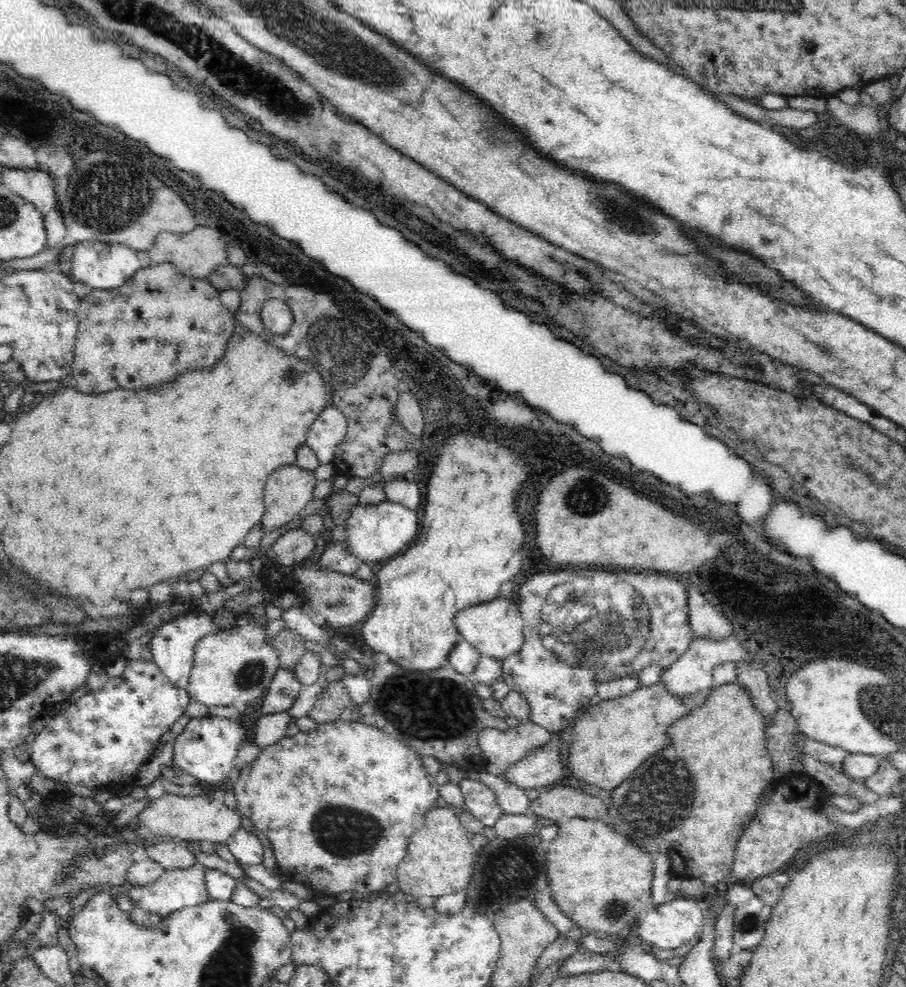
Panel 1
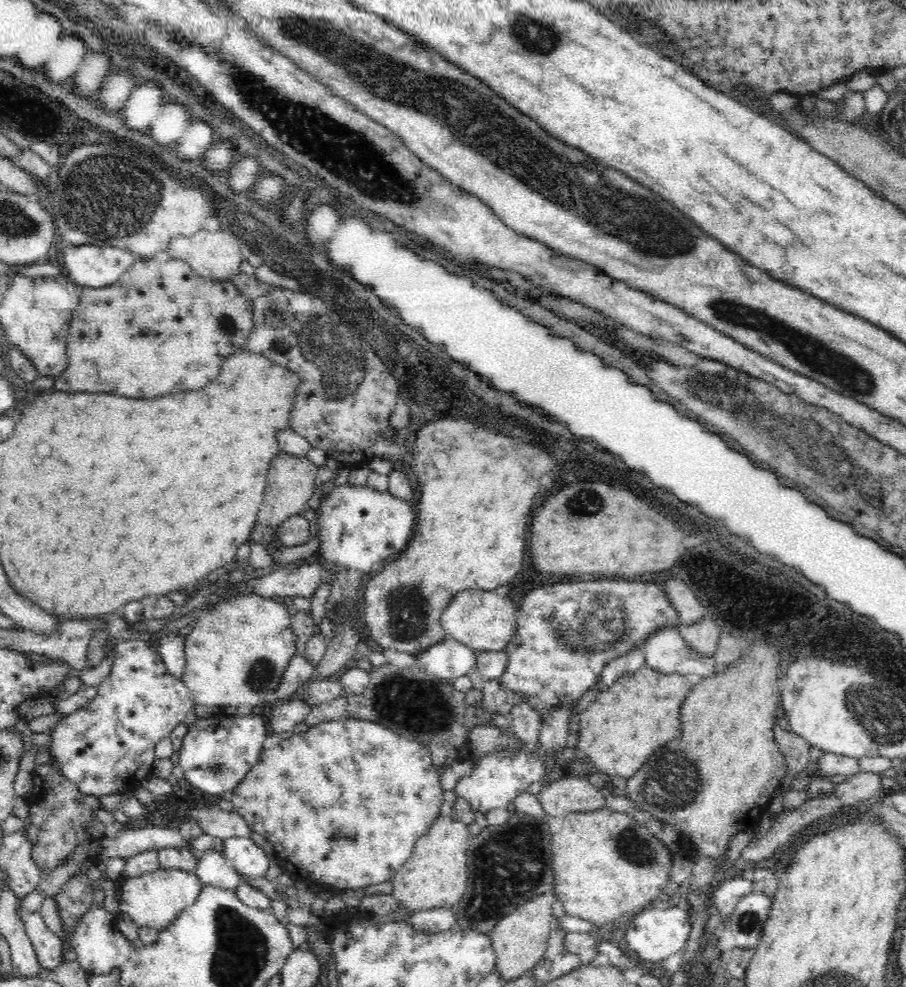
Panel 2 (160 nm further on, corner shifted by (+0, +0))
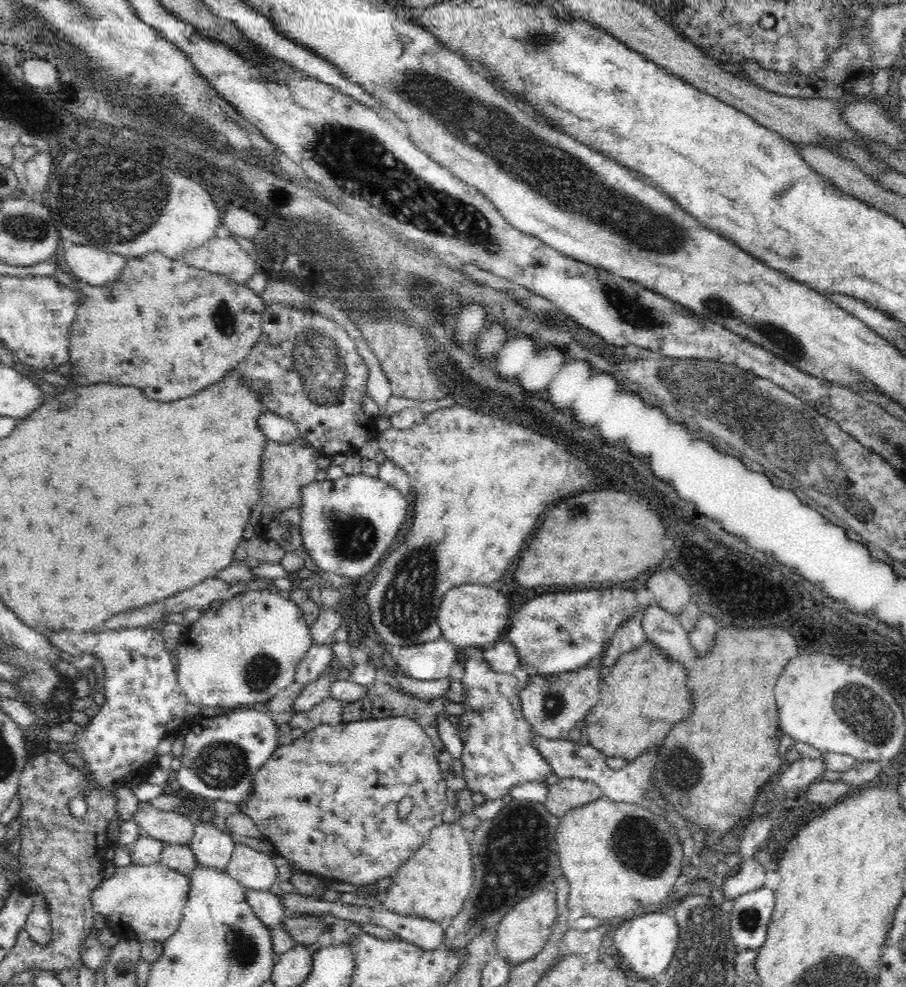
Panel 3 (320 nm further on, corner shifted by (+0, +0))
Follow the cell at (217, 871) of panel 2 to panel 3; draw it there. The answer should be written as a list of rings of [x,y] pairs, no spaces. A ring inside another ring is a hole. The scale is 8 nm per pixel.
[[[198,820],[195,821],[194,836],[188,845],[194,851],[198,864],[226,871],[234,852],[234,844],[230,833],[218,830],[211,820]]]

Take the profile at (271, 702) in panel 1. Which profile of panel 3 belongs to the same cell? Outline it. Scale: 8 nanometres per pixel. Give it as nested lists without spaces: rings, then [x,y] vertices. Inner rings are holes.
[[[312,644],[304,661],[296,668],[295,682],[304,685],[314,682],[333,664],[334,660],[331,644]]]

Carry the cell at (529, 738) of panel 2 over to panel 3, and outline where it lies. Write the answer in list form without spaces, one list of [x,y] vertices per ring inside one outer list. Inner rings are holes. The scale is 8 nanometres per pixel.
[[[534,733],[534,747],[542,753],[544,759],[550,763],[552,772],[560,779],[563,778],[580,778],[589,780],[597,784],[602,790],[604,796],[614,802],[626,802],[630,804],[642,804],[649,797],[648,792],[658,792],[654,789],[652,781],[652,772],[658,762],[658,753],[661,748],[654,748],[639,754],[632,762],[619,770],[614,770],[606,763],[606,756],[596,747],[587,744],[566,739],[547,739],[546,737]]]

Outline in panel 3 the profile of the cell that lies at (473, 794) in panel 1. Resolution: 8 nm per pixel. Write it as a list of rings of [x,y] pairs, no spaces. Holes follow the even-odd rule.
[[[468,659],[464,664],[464,676],[461,679],[463,699],[461,705],[464,714],[460,716],[458,734],[463,742],[460,774],[467,782],[472,792],[481,792],[486,799],[501,799],[509,790],[523,782],[546,781],[552,774],[550,763],[544,759],[542,753],[534,747],[533,727],[529,724],[522,711],[519,692],[522,687],[522,678],[518,673],[498,673],[487,661]]]

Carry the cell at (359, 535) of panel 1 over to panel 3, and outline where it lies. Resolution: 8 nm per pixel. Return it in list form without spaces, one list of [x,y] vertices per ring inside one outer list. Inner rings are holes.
[[[364,472],[357,475],[344,474],[337,480],[313,480],[299,492],[302,497],[300,534],[303,548],[326,574],[341,575],[349,579],[362,579],[374,570],[374,566],[378,565],[384,552],[398,536],[408,508],[408,500],[398,489],[379,477],[368,476]]]

